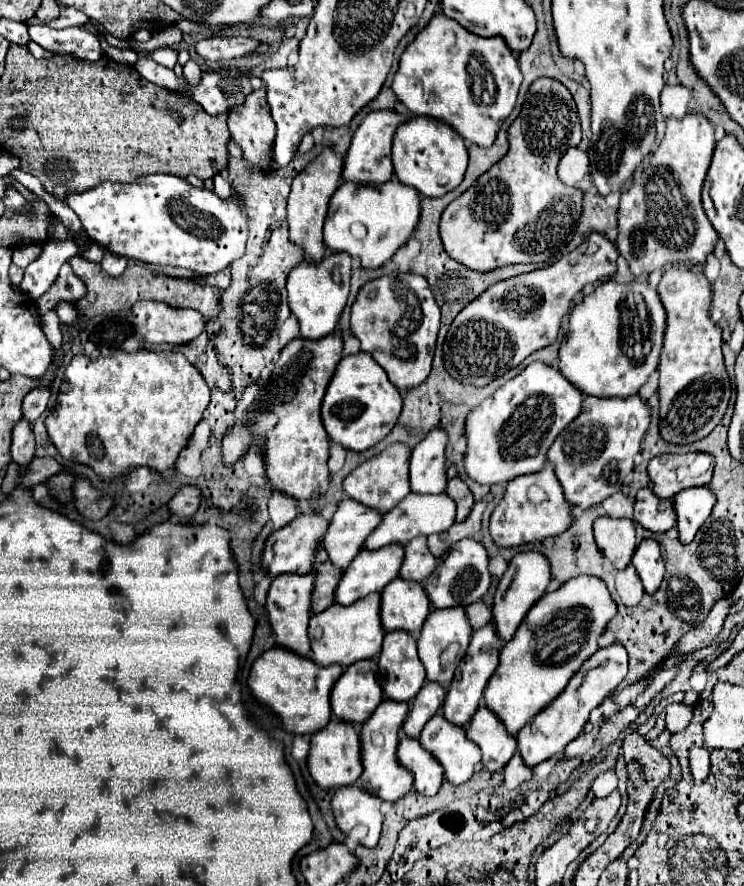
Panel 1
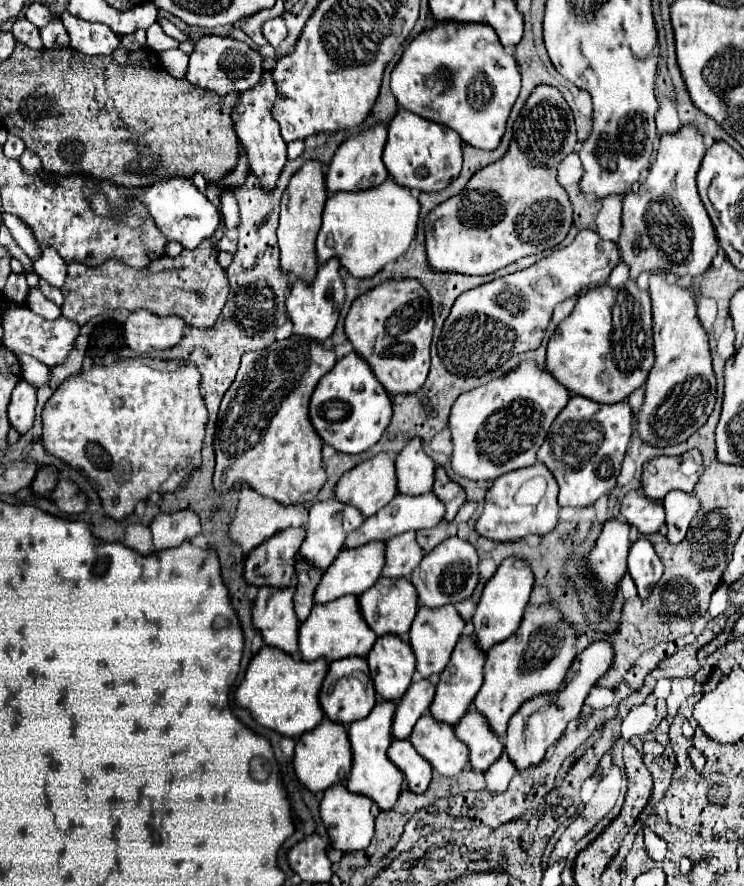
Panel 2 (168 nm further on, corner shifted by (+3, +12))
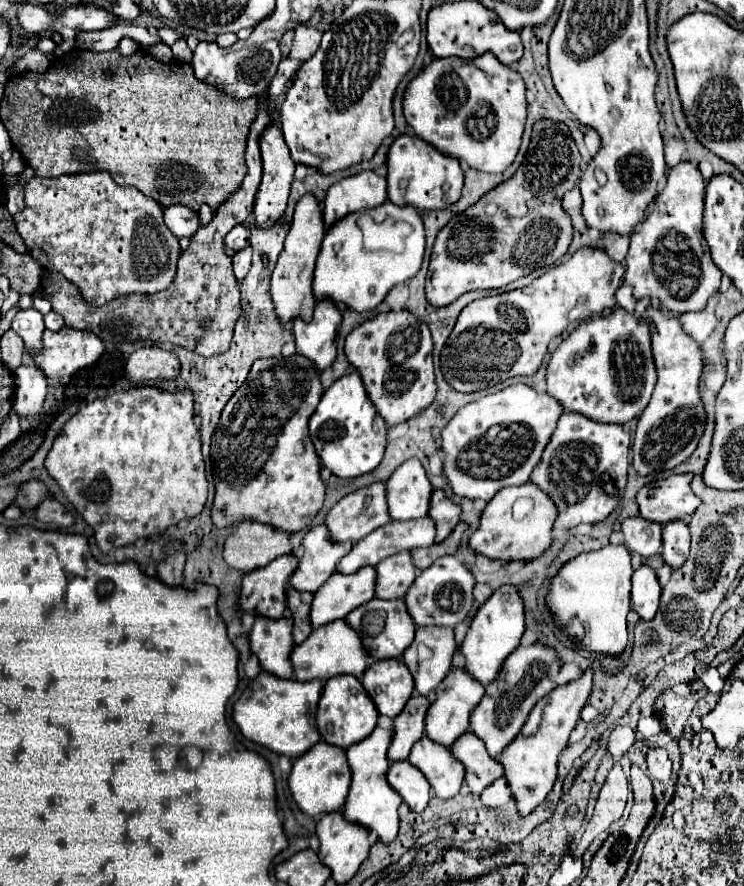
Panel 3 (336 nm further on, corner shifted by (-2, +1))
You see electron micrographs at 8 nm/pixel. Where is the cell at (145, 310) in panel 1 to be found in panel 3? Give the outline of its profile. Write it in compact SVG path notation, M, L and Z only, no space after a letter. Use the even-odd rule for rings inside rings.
M140 347L126 361L126 377L132 385L142 385L144 381L154 383L156 379L172 379L180 373L178 357L160 347Z

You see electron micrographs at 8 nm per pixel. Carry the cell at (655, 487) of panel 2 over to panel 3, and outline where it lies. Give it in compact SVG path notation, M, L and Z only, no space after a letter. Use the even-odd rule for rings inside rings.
M682 473L644 485L636 497L640 505L640 515L660 525L672 519L688 521L700 505L700 497L692 493L690 481L692 473Z

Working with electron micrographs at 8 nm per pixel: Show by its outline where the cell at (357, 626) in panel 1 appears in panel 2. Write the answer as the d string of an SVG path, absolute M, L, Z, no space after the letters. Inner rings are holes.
M343 596L327 604L315 604L309 618L299 626L299 652L301 660L305 662L313 662L319 658L333 662L347 656L365 658L375 640L375 632L371 632L367 624L363 624L363 616L359 616L359 610L355 608L355 596Z

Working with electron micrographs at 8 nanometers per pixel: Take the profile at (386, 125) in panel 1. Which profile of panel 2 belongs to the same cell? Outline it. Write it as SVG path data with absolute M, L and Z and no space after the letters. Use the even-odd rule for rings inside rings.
M381 124L371 128L369 132L363 132L359 136L345 140L345 144L339 146L339 150L335 152L335 156L327 168L327 174L325 174L327 192L331 192L331 194L357 192L357 190L367 190L367 188L375 188L375 186L383 184L389 178L389 172L381 160L385 142L387 142L387 130Z

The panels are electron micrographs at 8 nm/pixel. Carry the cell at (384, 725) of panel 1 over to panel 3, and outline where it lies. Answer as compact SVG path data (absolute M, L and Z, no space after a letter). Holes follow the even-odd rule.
M376 727L372 731L372 735L368 735L368 739L362 739L360 743L348 747L348 751L346 751L348 763L352 769L352 785L350 785L350 793L346 797L344 817L348 821L360 823L360 825L376 831L380 841L384 841L384 843L390 843L398 833L398 807L402 803L400 795L396 795L396 791L386 781L386 771L390 767L386 753L388 753L390 741L392 741L392 729Z

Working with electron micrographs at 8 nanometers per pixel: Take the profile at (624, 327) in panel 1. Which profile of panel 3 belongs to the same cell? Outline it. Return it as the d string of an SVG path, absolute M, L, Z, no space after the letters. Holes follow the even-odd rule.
M614 307L610 315L584 319L552 353L546 383L548 383L548 395L558 399L566 411L582 413L588 419L600 423L628 423L646 409L656 383L650 323L622 307Z

